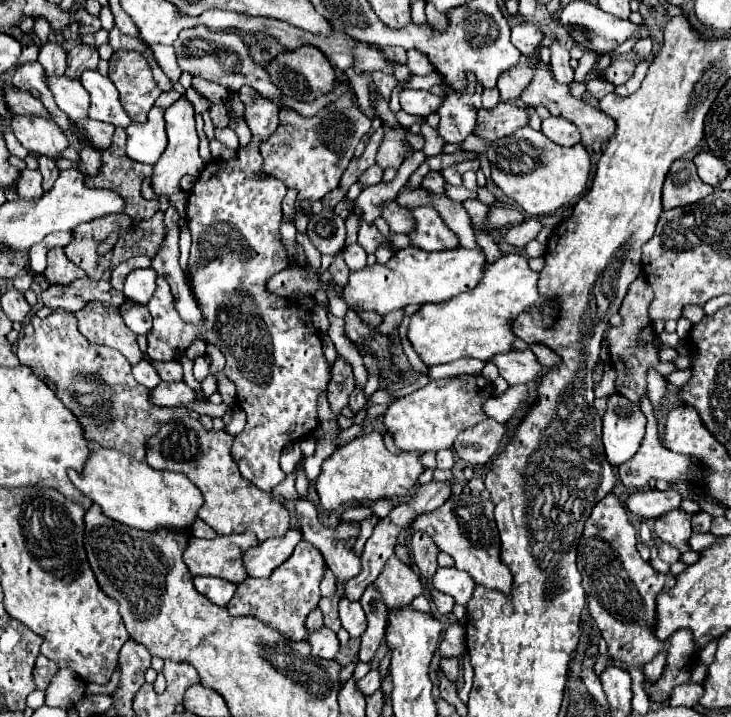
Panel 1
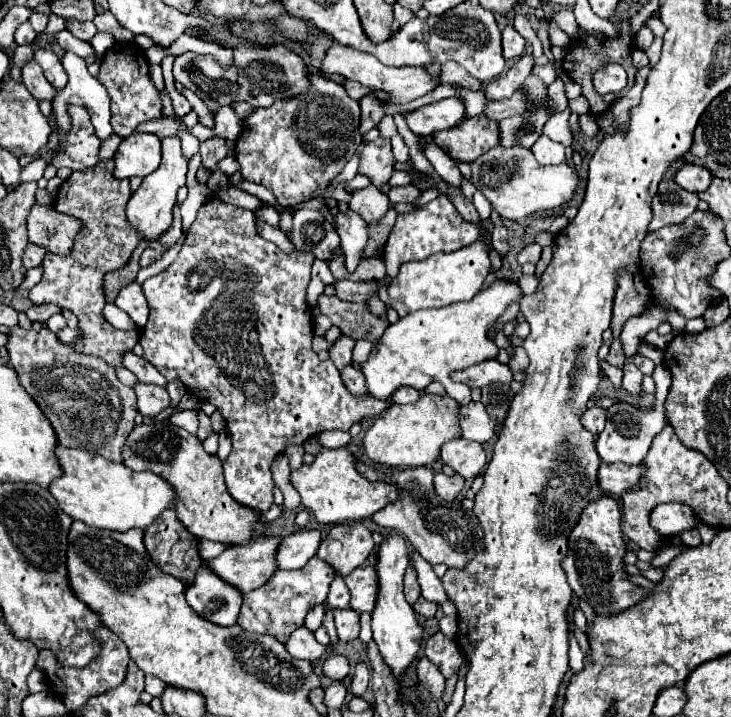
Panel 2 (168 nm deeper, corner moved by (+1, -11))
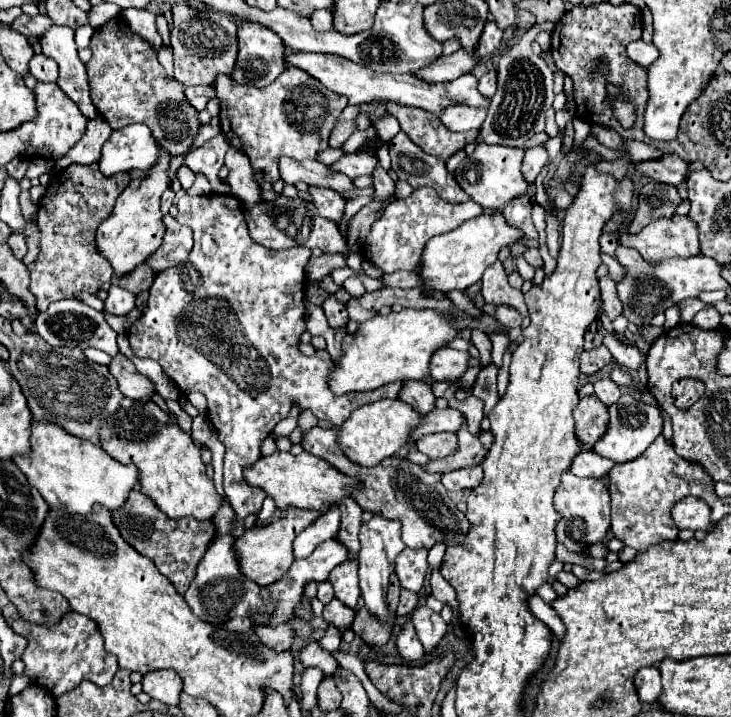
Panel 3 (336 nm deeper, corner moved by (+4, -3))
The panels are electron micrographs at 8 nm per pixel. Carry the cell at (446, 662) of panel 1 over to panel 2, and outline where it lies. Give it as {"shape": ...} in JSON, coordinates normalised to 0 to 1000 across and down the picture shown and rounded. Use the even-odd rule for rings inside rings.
{"shape":[[[596,883],[580,897],[580,914],[591,925],[599,927],[602,939],[610,944],[613,967],[618,967],[621,953],[627,947],[627,933],[635,925],[635,911],[632,911],[629,900],[618,891],[613,891],[607,883]]]}

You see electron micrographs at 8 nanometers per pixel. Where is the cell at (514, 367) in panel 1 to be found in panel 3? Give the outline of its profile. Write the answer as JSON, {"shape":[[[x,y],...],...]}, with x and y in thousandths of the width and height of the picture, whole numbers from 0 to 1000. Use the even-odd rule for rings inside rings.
{"shape":[[[601,484],[598,490],[592,490],[590,506],[587,506],[587,523],[595,531],[622,534],[639,517],[639,501],[642,501],[639,490],[625,490],[617,484]]]}

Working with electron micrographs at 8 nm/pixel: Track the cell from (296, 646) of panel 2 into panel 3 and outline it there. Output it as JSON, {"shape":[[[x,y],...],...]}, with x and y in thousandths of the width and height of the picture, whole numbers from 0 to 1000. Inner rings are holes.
{"shape":[[[393,869],[390,872],[346,872],[346,880],[363,902],[368,902],[379,911],[393,908],[398,888],[401,888],[398,872],[393,872]]]}

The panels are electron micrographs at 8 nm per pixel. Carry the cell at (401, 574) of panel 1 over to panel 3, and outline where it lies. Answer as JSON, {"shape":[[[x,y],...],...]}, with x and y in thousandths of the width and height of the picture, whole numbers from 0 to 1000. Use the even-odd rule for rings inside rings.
{"shape":[[[477,780],[466,788],[461,788],[447,808],[456,816],[458,833],[472,841],[475,847],[486,849],[488,835],[494,830],[494,821],[488,819],[488,780]]]}

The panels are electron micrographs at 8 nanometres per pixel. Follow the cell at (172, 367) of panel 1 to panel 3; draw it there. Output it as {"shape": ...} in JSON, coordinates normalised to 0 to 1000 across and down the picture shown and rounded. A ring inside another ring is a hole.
{"shape":[[[83,417],[83,420],[70,423],[62,437],[53,437],[48,462],[73,484],[108,484],[108,487],[127,484],[127,487],[144,490],[149,498],[163,495],[160,464],[144,450],[141,437],[124,431],[122,425],[105,417]]]}

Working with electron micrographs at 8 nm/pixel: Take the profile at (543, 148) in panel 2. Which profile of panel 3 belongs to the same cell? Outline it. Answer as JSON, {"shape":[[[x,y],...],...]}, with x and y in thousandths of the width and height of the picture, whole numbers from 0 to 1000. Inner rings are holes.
{"shape":[[[743,202],[729,205],[729,208],[724,208],[718,213],[718,222],[715,222],[715,230],[713,230],[713,241],[715,241],[721,255],[732,252],[732,247],[740,241],[746,225],[748,225],[748,211],[746,211]]]}

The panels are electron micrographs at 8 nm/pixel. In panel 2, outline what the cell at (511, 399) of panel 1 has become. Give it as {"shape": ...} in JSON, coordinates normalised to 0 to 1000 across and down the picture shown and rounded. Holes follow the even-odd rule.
{"shape":[[[640,562],[629,568],[629,593],[632,593],[632,609],[665,618],[679,607],[681,584],[668,579],[665,568],[659,562]]]}

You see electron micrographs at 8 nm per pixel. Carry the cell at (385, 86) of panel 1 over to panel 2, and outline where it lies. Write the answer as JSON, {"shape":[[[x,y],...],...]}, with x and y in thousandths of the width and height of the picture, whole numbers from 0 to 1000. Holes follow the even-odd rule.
{"shape":[[[501,132],[492,138],[492,183],[503,185],[509,177],[514,177],[525,163],[525,146],[512,132]]]}

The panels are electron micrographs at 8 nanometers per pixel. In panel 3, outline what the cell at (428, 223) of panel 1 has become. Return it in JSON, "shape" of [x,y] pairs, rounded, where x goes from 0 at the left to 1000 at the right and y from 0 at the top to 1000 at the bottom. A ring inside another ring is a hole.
{"shape":[[[573,261],[560,275],[538,278],[535,283],[527,286],[521,305],[516,305],[508,314],[508,322],[499,331],[499,339],[494,342],[494,347],[499,361],[521,372],[527,381],[540,381],[546,375],[573,378],[576,353],[581,347],[581,339],[590,331],[617,322],[628,317],[631,311],[636,311],[639,305],[647,305],[658,297],[661,297],[661,289],[647,283],[644,278],[636,283],[611,283],[590,261]]]}

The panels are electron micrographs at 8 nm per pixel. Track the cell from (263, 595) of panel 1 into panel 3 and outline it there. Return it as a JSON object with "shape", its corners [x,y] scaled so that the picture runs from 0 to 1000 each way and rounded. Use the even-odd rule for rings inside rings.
{"shape":[[[453,752],[453,755],[439,757],[439,760],[436,760],[420,780],[404,780],[401,788],[398,788],[398,794],[390,799],[390,805],[382,808],[379,813],[368,816],[368,830],[379,838],[379,847],[376,847],[373,858],[365,861],[365,869],[371,869],[371,872],[382,872],[382,869],[395,866],[398,858],[401,858],[401,852],[404,852],[404,847],[412,844],[412,830],[415,830],[415,819],[417,819],[417,813],[423,813],[423,810],[434,810],[434,813],[447,810],[450,796],[456,796],[456,791],[472,785],[475,780],[477,780],[477,766],[475,766],[466,755],[461,755],[461,752]]]}

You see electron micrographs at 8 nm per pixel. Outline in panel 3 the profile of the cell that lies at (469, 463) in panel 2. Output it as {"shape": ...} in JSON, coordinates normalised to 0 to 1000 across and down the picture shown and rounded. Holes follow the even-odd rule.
{"shape":[[[592,604],[573,612],[568,623],[590,640],[606,640],[609,635],[617,635],[625,626],[625,612],[622,604]]]}

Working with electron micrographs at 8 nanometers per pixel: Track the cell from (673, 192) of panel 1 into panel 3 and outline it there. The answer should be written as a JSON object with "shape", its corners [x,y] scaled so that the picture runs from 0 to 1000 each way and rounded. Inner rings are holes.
{"shape":[[[885,255],[874,266],[874,283],[869,303],[858,319],[858,325],[874,325],[882,314],[904,303],[921,303],[923,289],[932,283],[932,275],[921,258]]]}

